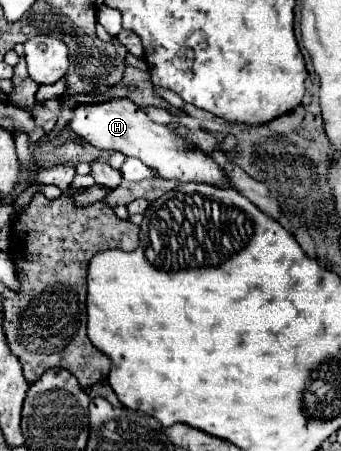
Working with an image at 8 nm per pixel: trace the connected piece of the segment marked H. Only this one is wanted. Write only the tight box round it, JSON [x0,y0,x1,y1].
[69,98,229,186]

